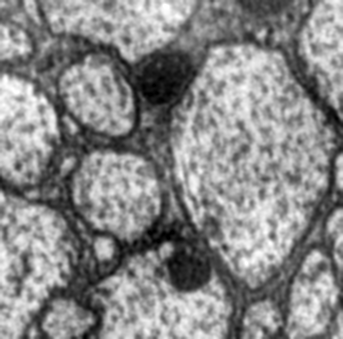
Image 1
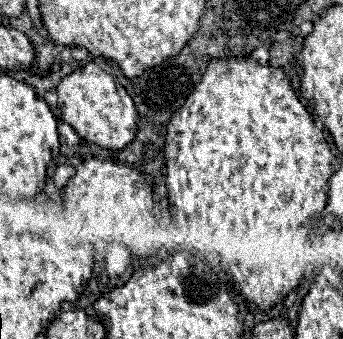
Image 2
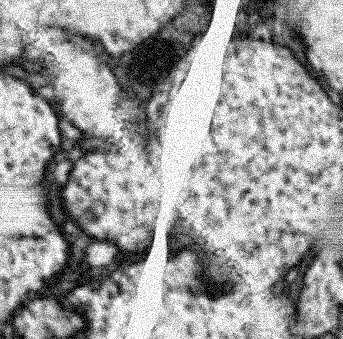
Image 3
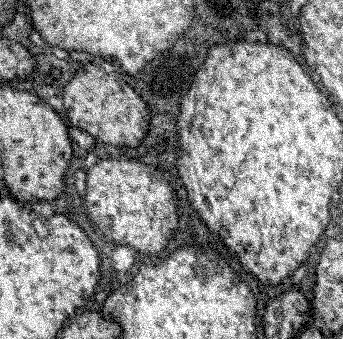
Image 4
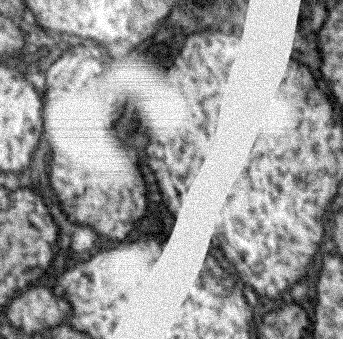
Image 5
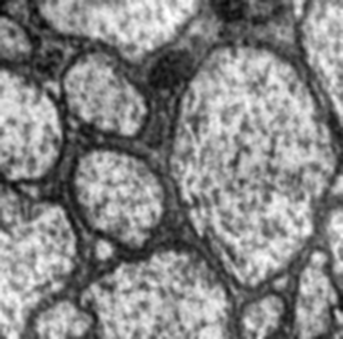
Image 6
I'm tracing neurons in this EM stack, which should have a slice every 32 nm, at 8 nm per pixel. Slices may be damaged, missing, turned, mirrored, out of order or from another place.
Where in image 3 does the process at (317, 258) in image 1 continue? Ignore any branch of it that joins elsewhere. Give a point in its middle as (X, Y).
(324, 290)

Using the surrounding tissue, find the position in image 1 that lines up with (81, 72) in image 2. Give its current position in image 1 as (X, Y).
(81, 62)

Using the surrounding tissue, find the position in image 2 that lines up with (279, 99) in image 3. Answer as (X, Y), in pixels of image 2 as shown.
(262, 119)

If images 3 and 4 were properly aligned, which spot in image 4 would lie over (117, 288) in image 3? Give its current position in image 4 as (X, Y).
(142, 291)

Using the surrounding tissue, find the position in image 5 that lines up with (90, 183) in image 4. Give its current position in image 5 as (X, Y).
(57, 160)

